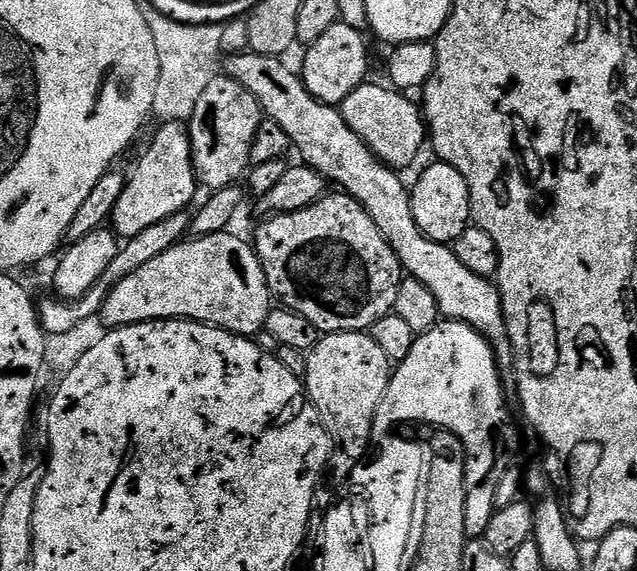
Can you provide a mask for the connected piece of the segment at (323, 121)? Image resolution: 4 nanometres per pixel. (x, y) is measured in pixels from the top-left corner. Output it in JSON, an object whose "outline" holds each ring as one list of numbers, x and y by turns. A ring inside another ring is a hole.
{"outline":[[251,52,230,54,223,59,222,70,258,100,264,118,274,120,286,132,293,151,300,153,299,161,314,168,333,187,349,194,374,220,378,232,398,256,401,271,418,280,434,292,438,308,445,319,461,322,474,328,490,344,504,379,505,395,516,394,516,375,512,361,512,341,506,328,500,290,495,281,478,276,458,260,451,245,430,240,414,220,409,187,397,171,382,162,378,155,346,124,335,105,320,102,304,87,303,77,289,73,279,58,258,56]]}

